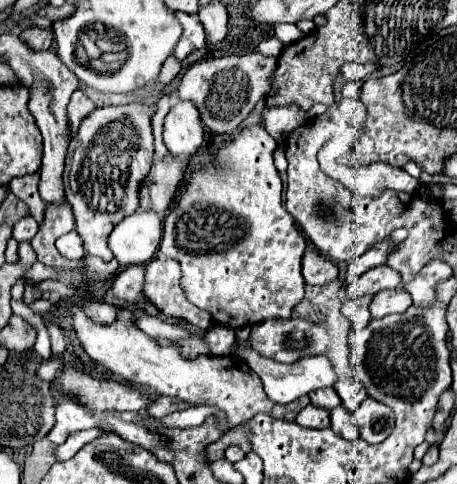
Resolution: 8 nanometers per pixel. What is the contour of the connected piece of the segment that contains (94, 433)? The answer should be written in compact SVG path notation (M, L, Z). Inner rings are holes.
M96 428L72 432L72 434L66 438L66 442L64 442L62 446L56 446L56 448L54 448L56 462L62 462L62 460L72 458L84 444L88 444L90 440L94 440L94 438L98 438L98 436L100 436L100 430L96 430Z

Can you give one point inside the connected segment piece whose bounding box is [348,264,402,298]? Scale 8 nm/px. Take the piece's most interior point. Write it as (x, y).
(380, 278)

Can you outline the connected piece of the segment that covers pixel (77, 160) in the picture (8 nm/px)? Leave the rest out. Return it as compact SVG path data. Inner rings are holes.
M126 104L108 106L90 112L70 142L64 170L66 200L76 216L76 230L84 242L88 256L100 256L112 260L108 248L108 236L112 228L138 208L140 184L152 168L154 138L150 118L154 108L148 104Z

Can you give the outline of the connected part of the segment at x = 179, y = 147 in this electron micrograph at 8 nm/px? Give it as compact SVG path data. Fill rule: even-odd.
M176 102L164 118L164 144L172 156L194 156L204 142L204 126L190 102Z

